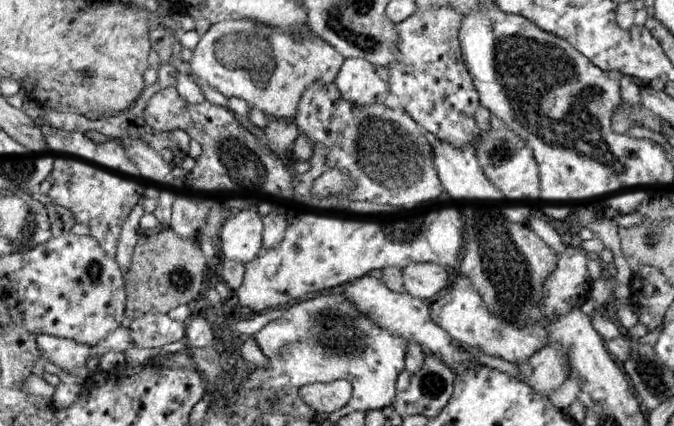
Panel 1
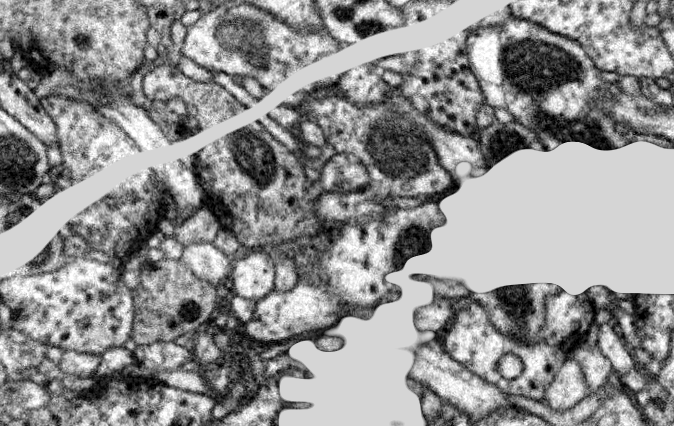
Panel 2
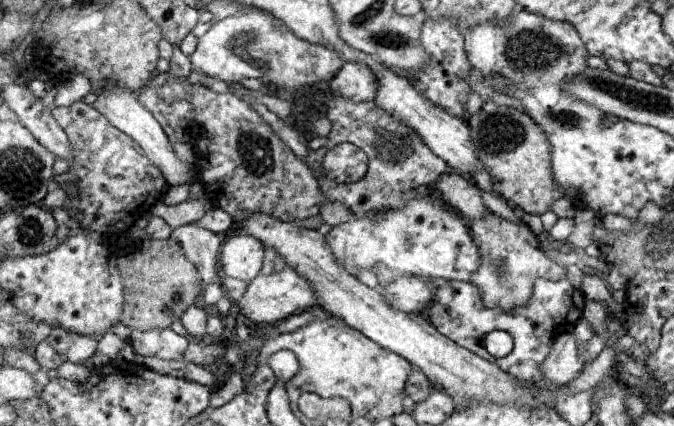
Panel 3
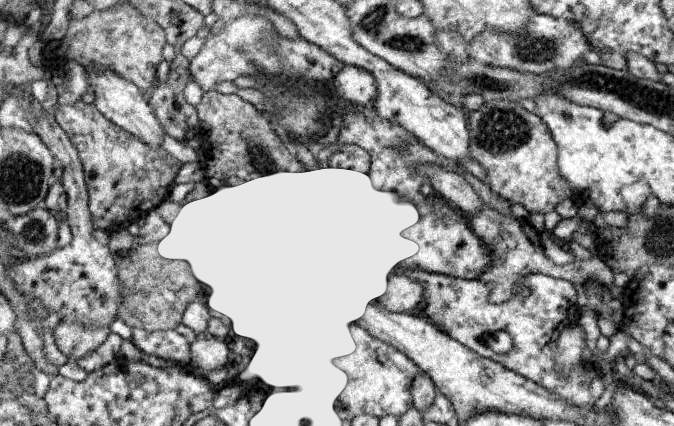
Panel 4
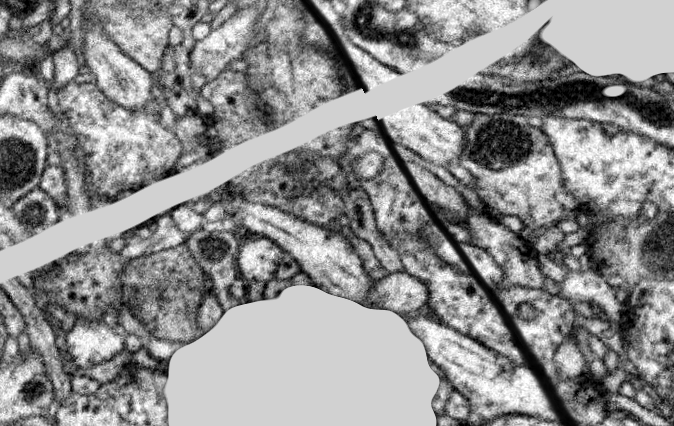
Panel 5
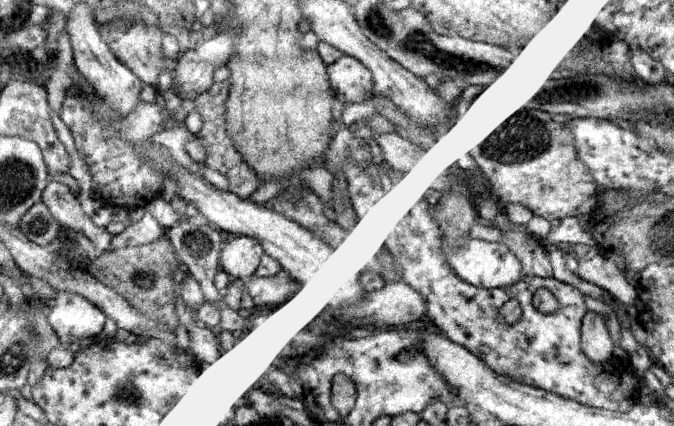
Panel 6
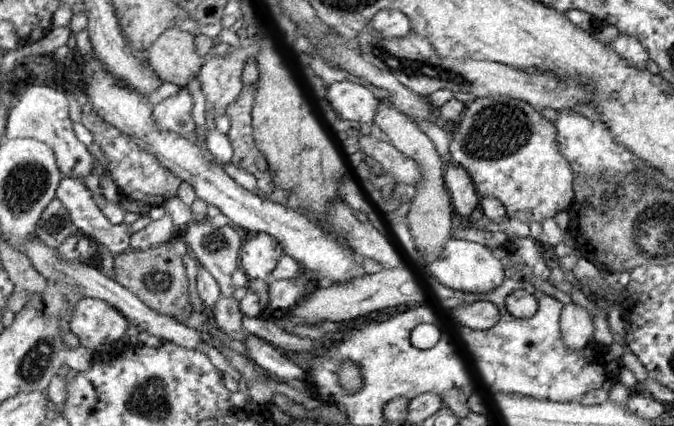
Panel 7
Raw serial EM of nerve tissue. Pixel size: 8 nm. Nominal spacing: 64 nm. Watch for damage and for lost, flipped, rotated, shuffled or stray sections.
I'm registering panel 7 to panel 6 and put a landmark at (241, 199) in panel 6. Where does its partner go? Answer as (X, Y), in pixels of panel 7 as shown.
(263, 198)

